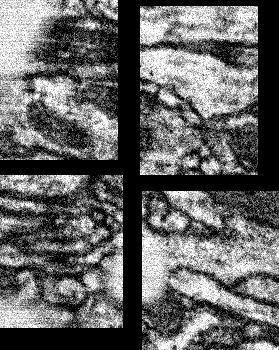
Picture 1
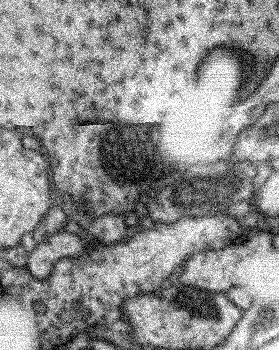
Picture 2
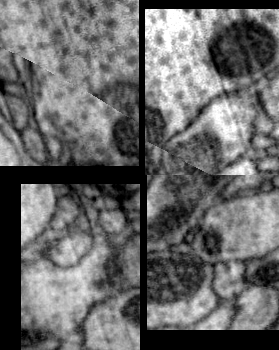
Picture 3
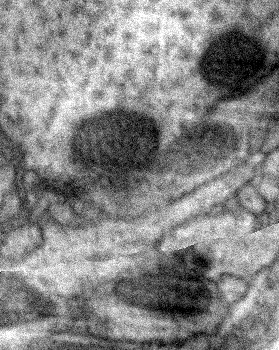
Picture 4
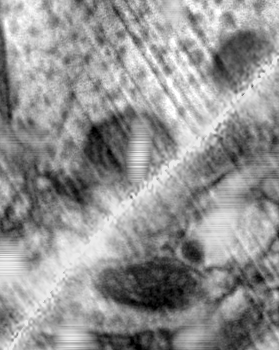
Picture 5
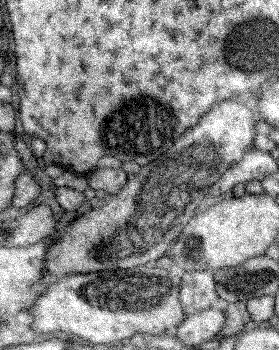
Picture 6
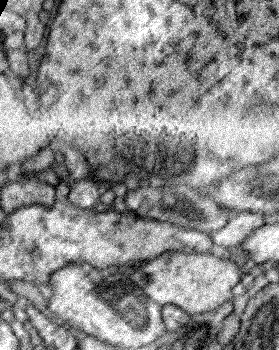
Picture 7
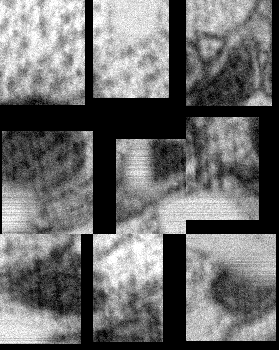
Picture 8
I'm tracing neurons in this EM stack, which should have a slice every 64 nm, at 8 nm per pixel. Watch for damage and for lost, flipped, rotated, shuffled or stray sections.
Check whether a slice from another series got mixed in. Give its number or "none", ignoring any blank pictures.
1

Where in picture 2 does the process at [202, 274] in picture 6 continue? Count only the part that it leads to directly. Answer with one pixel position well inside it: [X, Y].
[242, 297]

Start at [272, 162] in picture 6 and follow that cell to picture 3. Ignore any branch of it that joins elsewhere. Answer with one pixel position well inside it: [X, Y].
[243, 172]

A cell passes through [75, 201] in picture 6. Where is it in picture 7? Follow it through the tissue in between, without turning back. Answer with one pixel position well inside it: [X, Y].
[84, 194]

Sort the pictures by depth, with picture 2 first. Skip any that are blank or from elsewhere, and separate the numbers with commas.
2, 7, 8, 4, 5, 3, 6

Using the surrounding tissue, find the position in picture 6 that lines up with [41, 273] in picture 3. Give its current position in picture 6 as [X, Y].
[3, 255]

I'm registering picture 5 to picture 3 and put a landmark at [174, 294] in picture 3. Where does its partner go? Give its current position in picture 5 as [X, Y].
[156, 298]

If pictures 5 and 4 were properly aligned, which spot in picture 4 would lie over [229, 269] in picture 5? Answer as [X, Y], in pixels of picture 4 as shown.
[240, 274]

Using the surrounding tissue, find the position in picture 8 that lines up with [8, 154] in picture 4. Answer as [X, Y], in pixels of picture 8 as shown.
[192, 138]

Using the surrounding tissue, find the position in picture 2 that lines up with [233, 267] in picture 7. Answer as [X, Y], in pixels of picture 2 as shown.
[269, 222]

